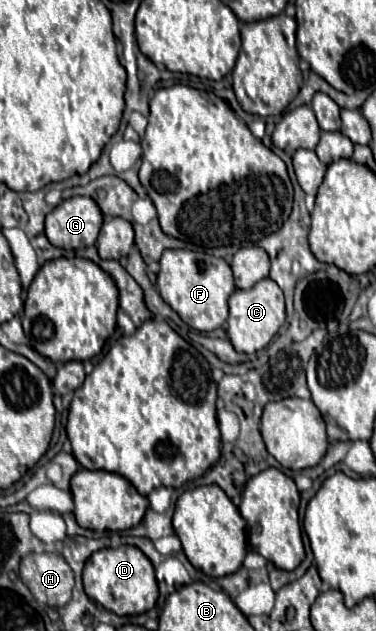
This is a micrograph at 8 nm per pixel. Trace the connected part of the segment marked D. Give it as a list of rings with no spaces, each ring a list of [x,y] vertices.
[[[121,545],[117,549],[107,547],[95,551],[85,563],[83,587],[93,601],[101,603],[105,609],[117,615],[141,615],[153,609],[159,597],[153,563],[141,549],[133,545]]]

